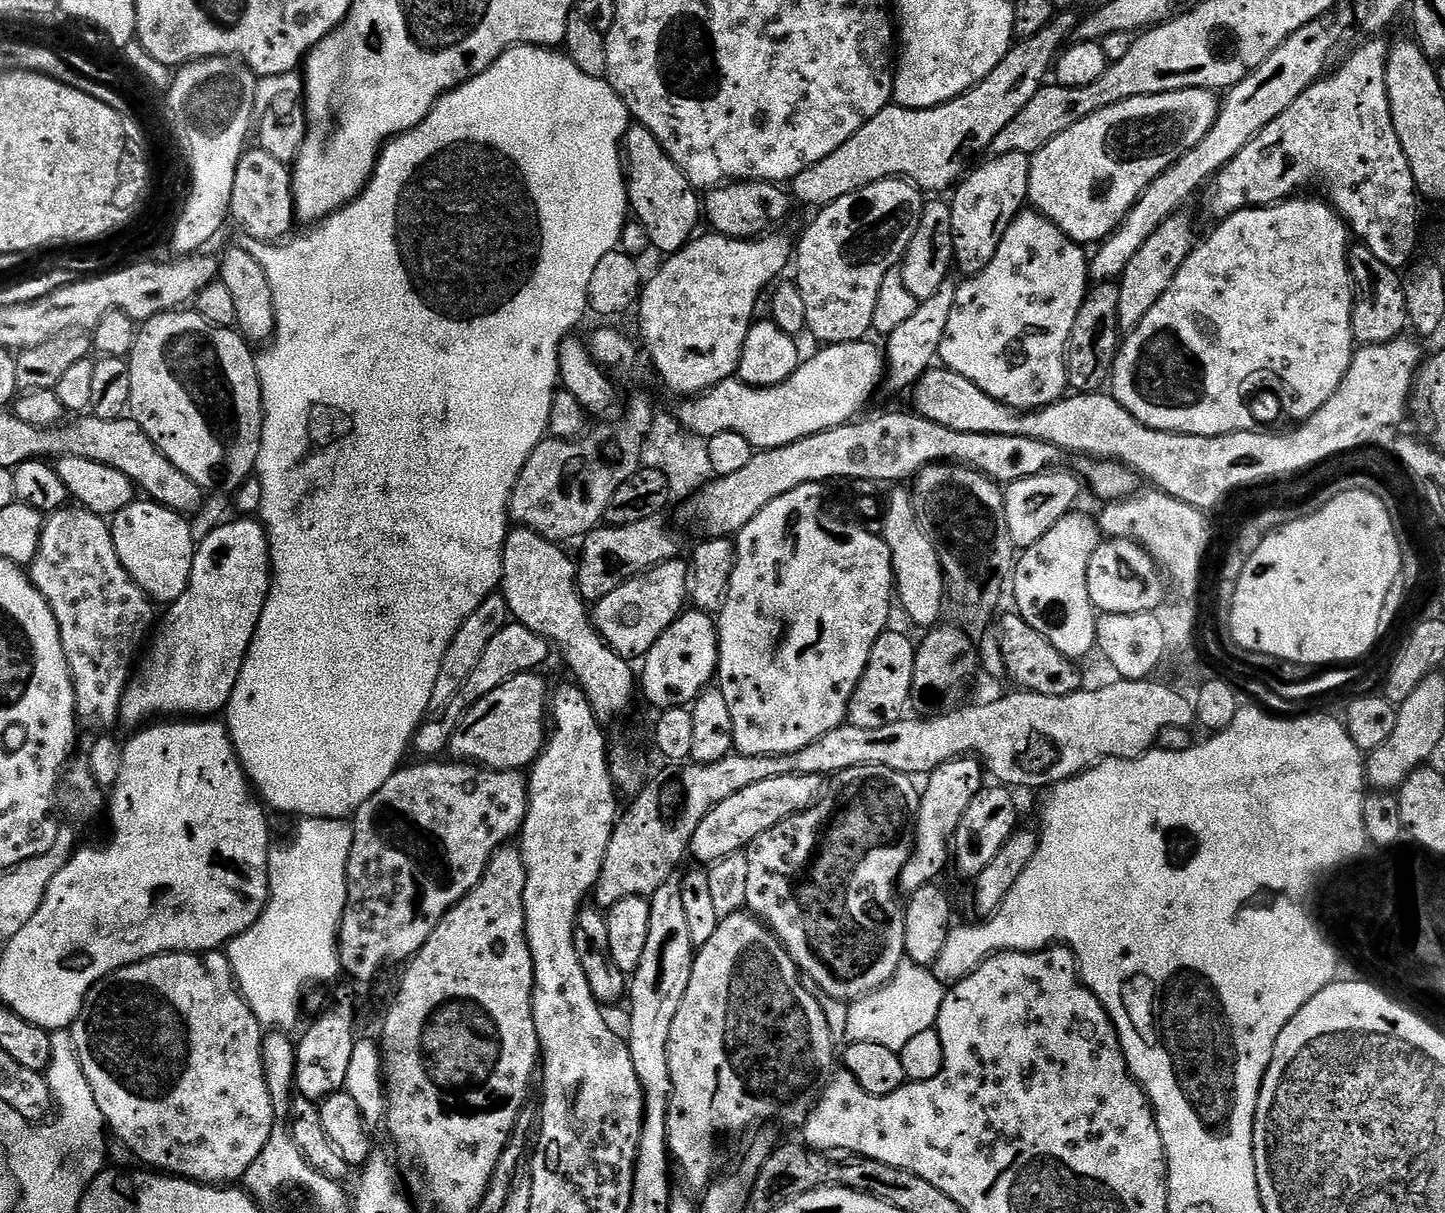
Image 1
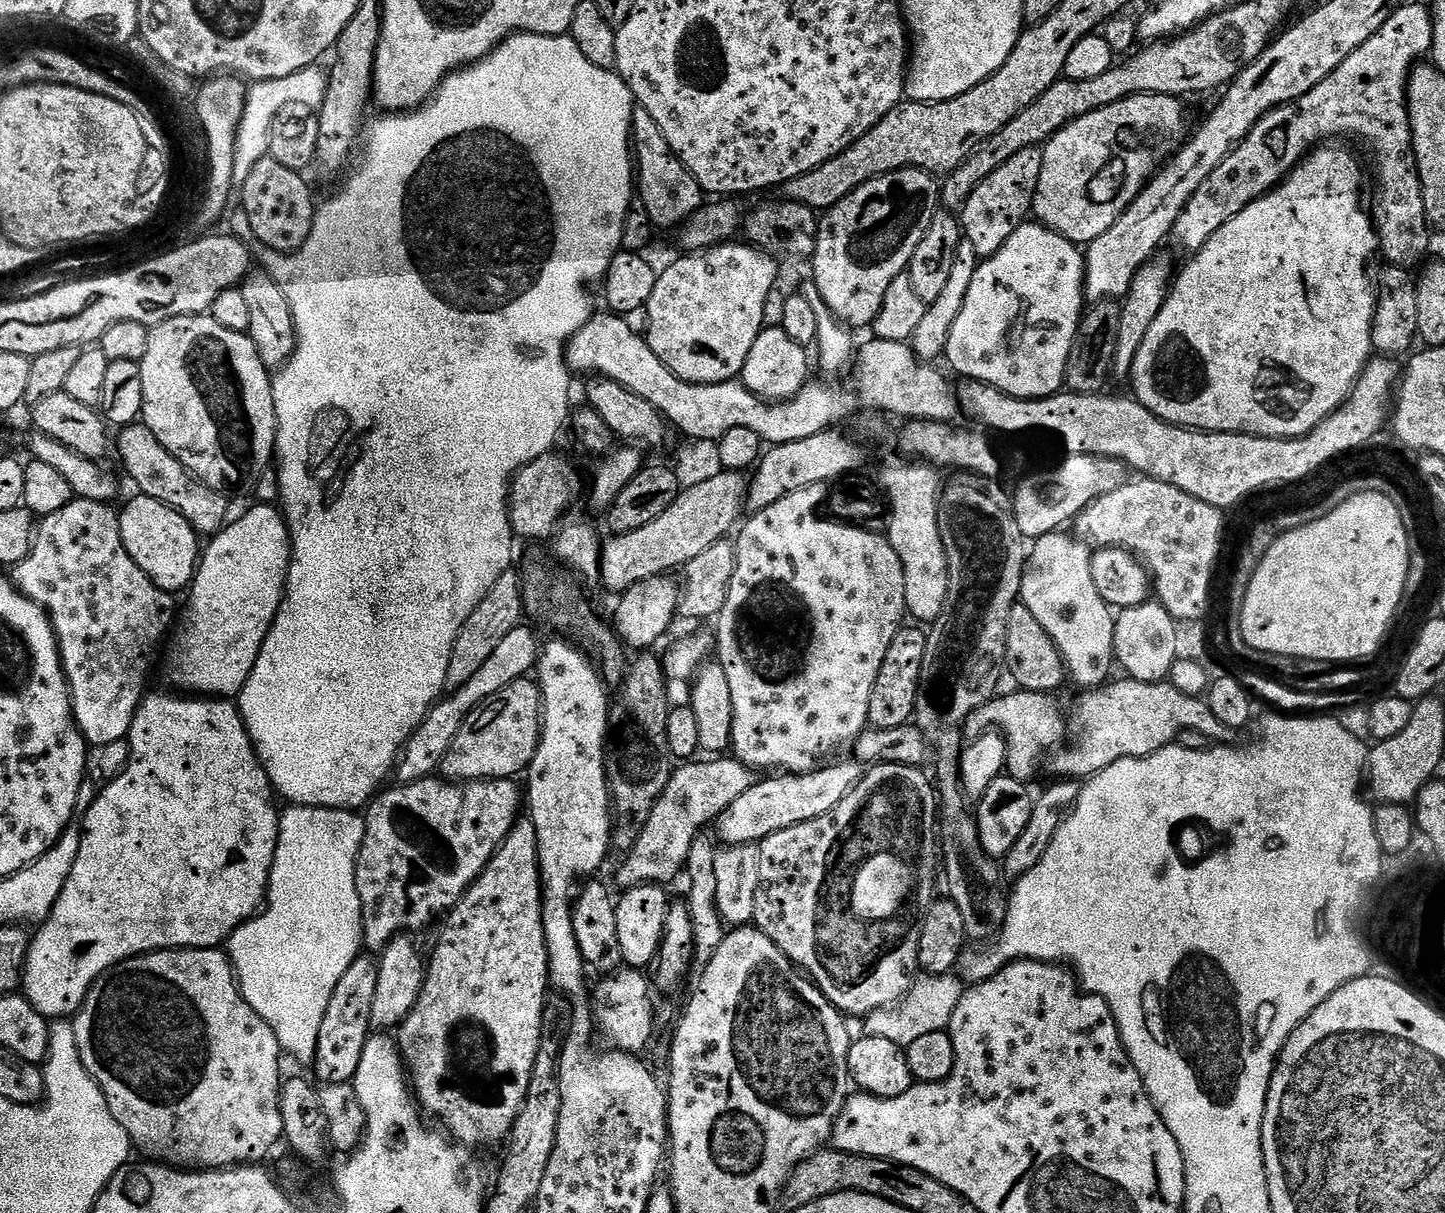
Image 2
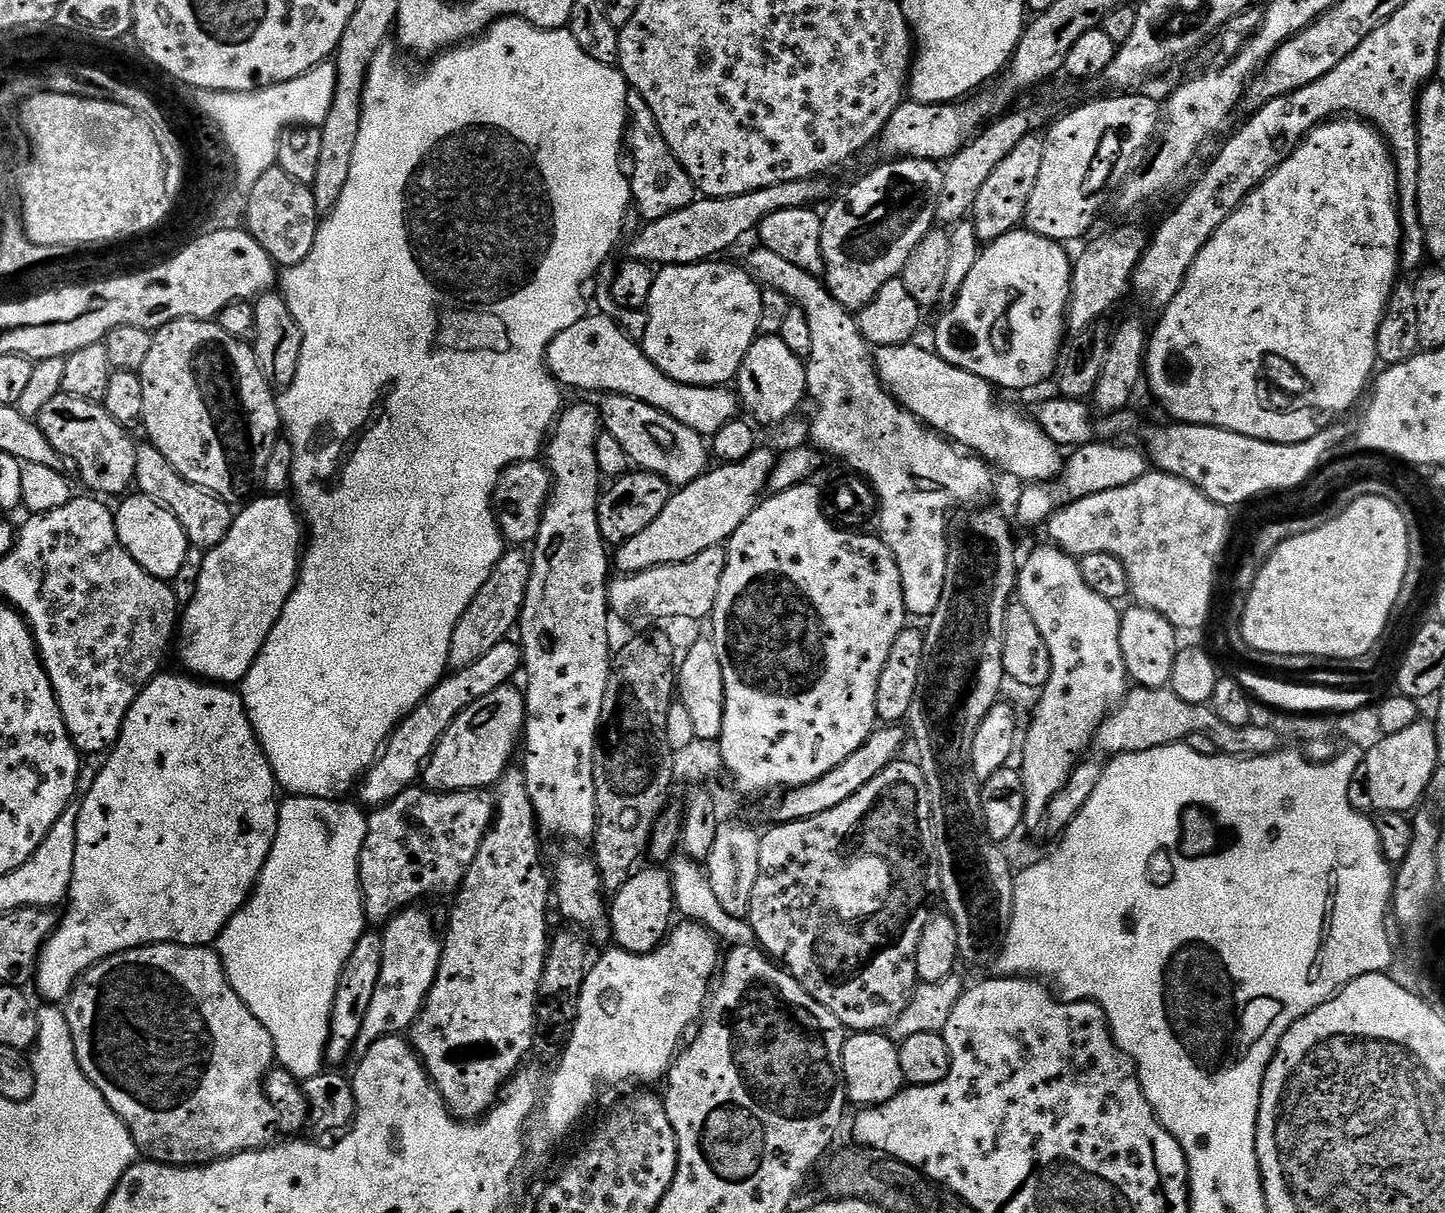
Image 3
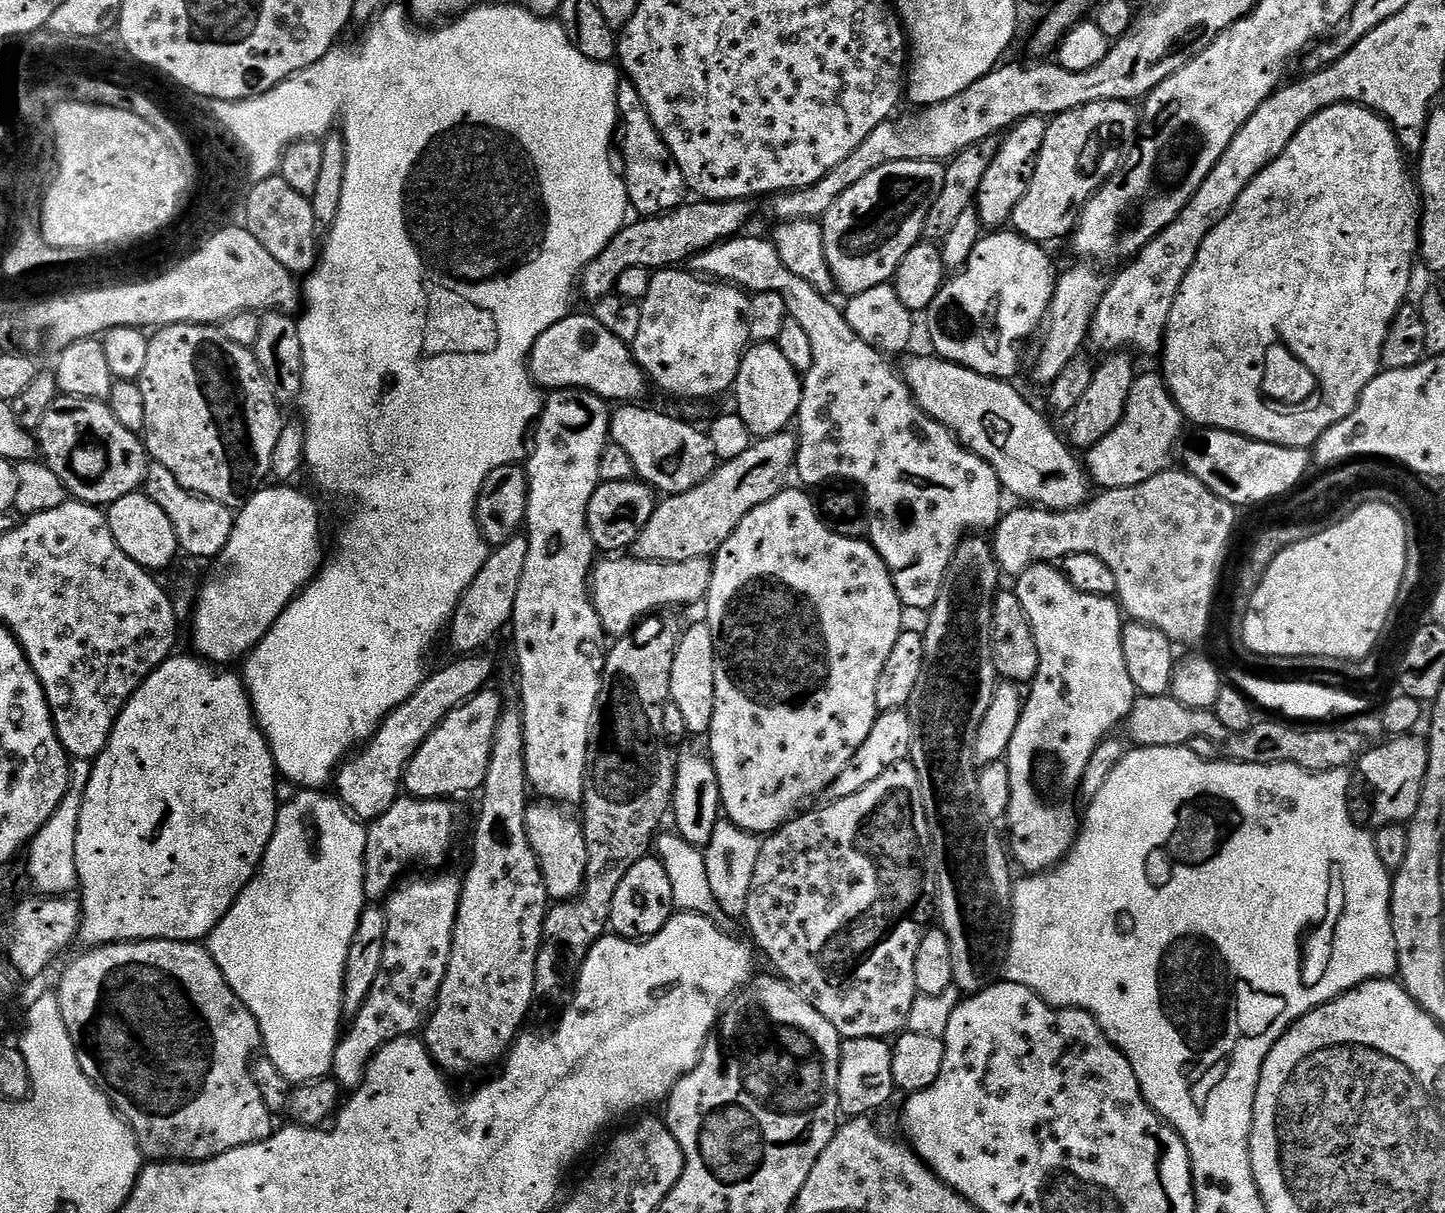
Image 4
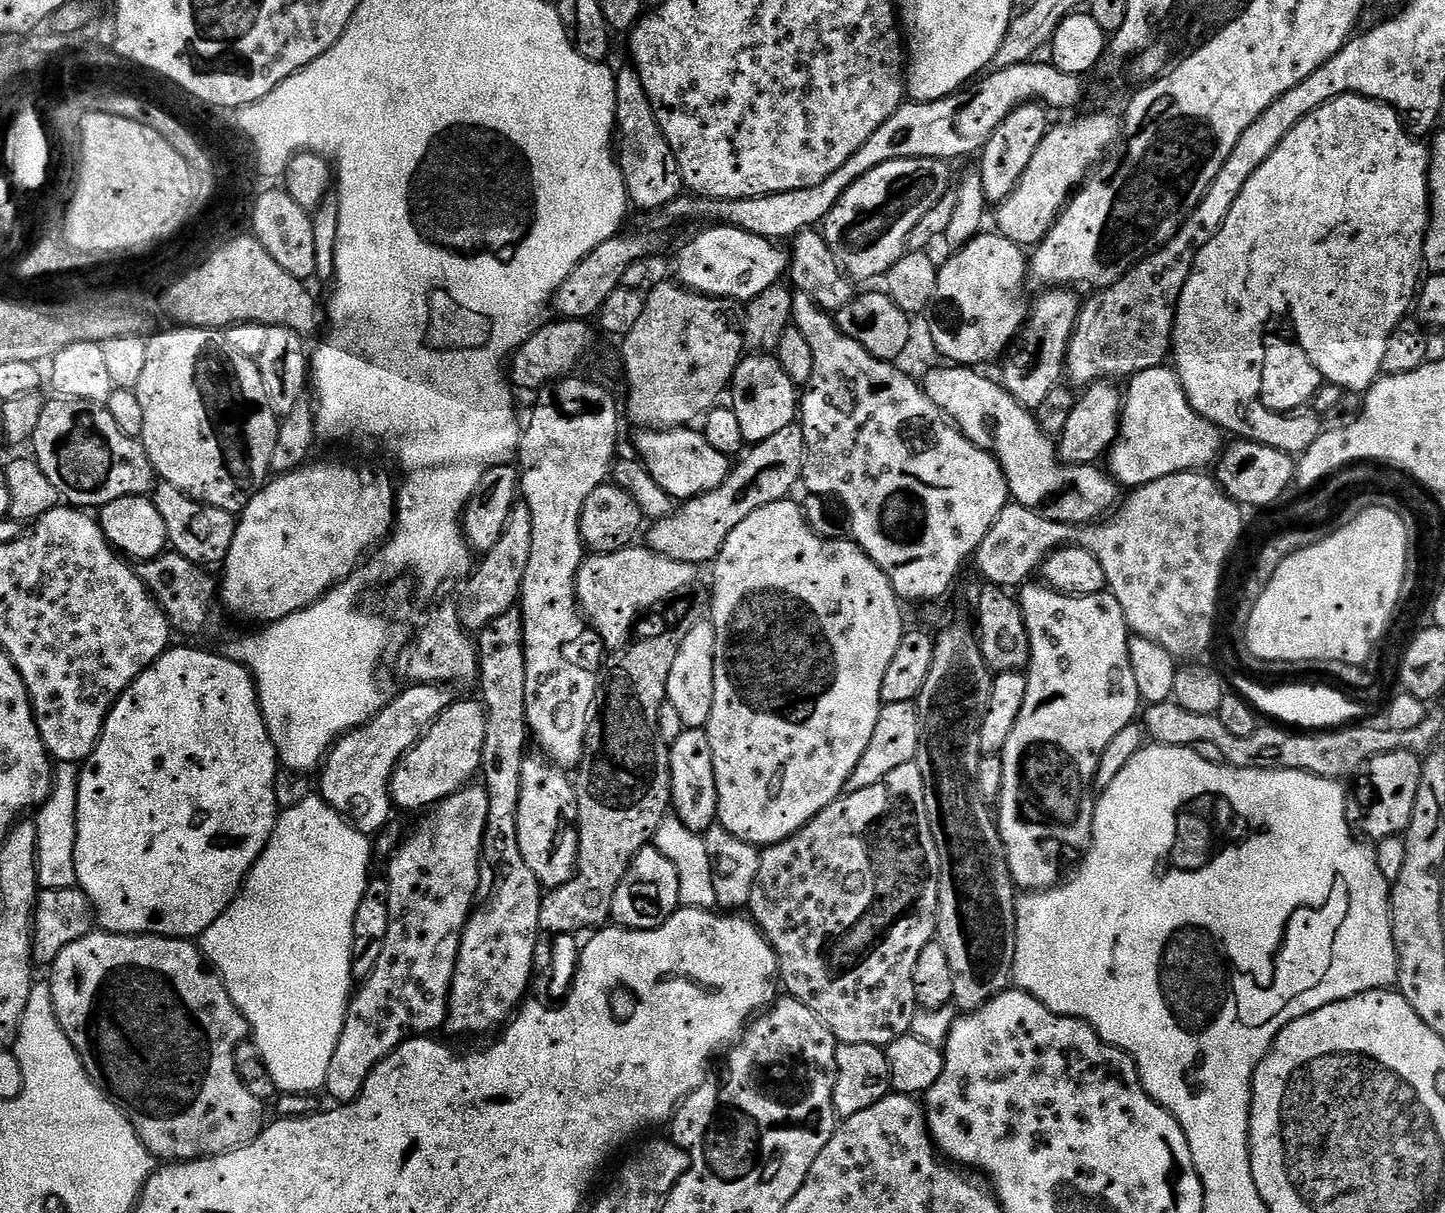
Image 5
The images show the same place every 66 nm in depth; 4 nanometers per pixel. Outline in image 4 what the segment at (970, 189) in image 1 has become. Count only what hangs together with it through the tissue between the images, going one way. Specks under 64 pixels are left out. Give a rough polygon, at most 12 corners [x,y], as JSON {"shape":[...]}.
{"shape":[[1049,121],[1007,129],[974,205],[1003,229],[1034,178]]}

